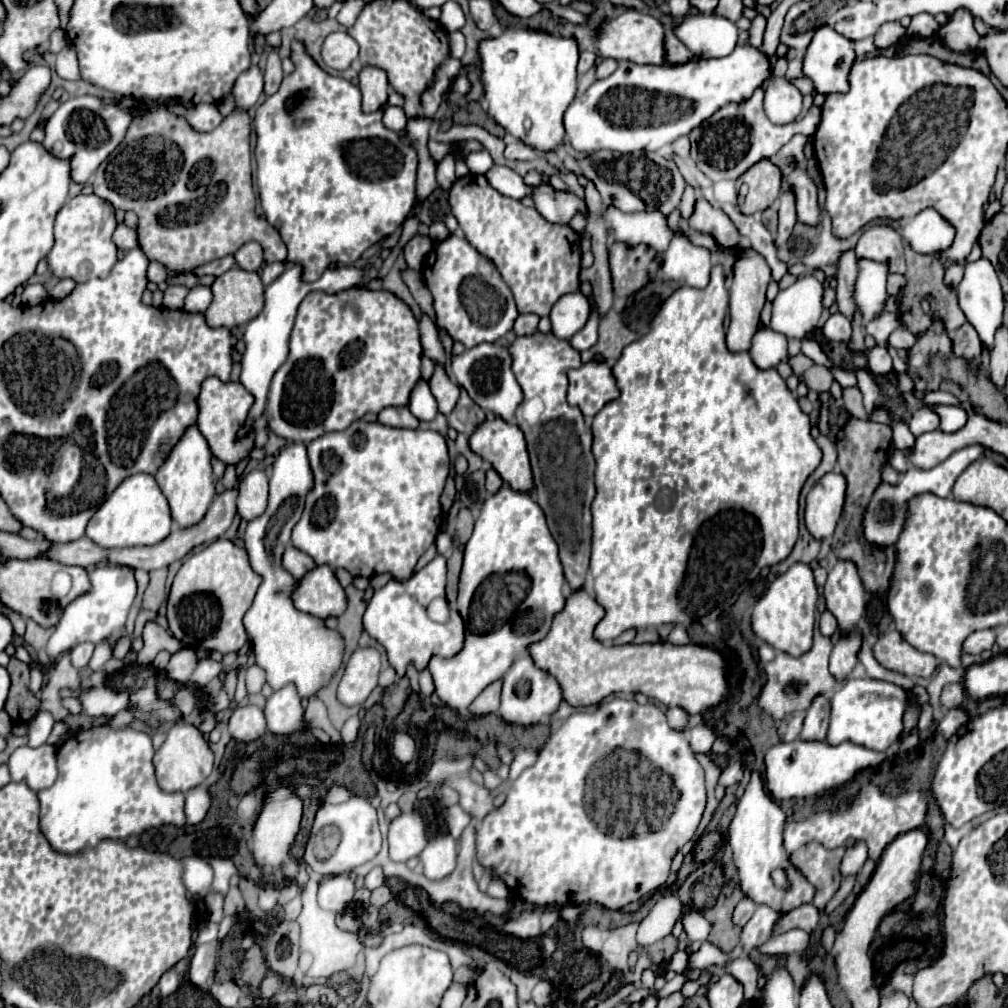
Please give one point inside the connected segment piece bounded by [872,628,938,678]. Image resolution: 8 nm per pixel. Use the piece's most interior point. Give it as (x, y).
(892, 651)

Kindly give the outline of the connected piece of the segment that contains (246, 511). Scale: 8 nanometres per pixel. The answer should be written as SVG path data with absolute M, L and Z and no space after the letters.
M254 468L240 478L238 484L238 514L244 520L260 516L268 504L268 474L264 468Z

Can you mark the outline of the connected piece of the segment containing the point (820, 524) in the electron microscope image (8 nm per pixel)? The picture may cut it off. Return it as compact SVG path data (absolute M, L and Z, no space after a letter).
M840 472L824 474L806 496L806 528L818 540L834 534L846 494L846 478Z

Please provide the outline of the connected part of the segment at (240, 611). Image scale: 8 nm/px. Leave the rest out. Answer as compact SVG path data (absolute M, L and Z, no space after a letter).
M218 538L202 552L192 554L178 570L168 596L168 628L174 638L186 646L202 646L222 654L238 652L248 636L242 624L246 610L252 606L260 576L250 568L248 554L232 540Z

